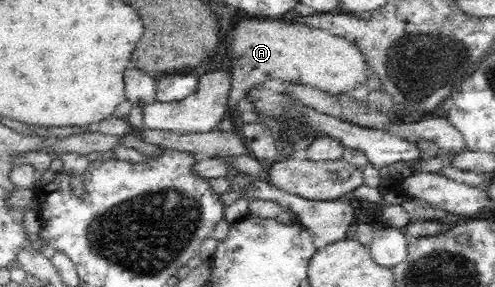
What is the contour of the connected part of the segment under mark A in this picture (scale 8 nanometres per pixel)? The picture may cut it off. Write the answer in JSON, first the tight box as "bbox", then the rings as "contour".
{"bbox":[228,17,374,117],"contour":[[[243,17],[232,28],[231,43],[231,90],[228,93],[228,117],[237,117],[240,100],[248,96],[253,87],[261,87],[265,80],[279,78],[289,83],[309,85],[323,92],[340,95],[341,93],[353,93],[353,89],[367,82],[367,78],[374,74],[370,69],[371,63],[367,63],[367,54],[363,54],[357,43],[340,35],[331,34],[328,30],[318,29],[301,23],[279,19],[250,19]]]}

